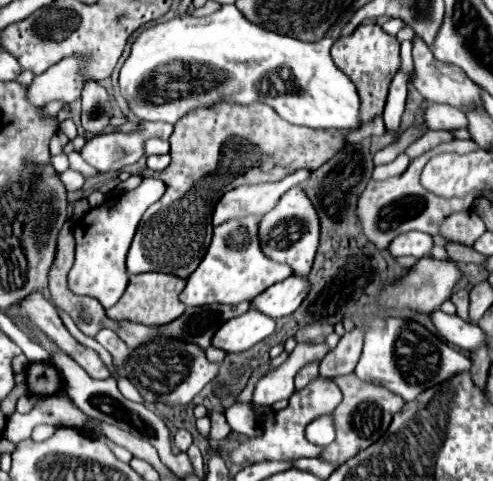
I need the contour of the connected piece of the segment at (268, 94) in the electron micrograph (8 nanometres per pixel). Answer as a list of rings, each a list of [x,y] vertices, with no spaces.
[[[222,5],[216,13],[206,17],[176,17],[162,25],[144,29],[132,45],[128,59],[120,69],[120,95],[126,99],[128,109],[140,121],[164,121],[176,123],[190,109],[198,105],[214,105],[218,101],[230,101],[248,105],[262,101],[270,105],[282,119],[312,129],[360,129],[360,99],[354,83],[332,61],[332,39],[324,37],[314,43],[306,43],[288,35],[272,33],[246,17],[242,17],[236,5]]]

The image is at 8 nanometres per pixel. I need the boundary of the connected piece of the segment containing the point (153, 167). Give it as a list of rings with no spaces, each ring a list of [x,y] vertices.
[[[154,155],[154,157],[148,157],[148,169],[150,171],[162,171],[166,169],[170,163],[170,155]]]

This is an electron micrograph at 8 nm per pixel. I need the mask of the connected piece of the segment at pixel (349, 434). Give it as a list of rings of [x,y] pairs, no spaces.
[[[354,373],[350,375],[342,375],[334,379],[336,385],[342,389],[344,399],[342,403],[336,407],[334,411],[334,421],[336,421],[336,439],[332,445],[328,445],[322,453],[322,457],[330,463],[338,463],[342,465],[346,459],[354,457],[358,451],[370,447],[374,441],[378,441],[384,431],[388,429],[392,415],[398,413],[404,407],[404,399],[394,395],[392,391],[388,391],[386,387],[380,385],[370,385],[370,383],[362,383],[358,377],[354,377]]]

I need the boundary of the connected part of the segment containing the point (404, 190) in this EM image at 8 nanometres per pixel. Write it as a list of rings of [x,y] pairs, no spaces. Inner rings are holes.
[[[424,153],[416,159],[412,159],[412,163],[404,171],[404,175],[398,175],[398,177],[380,181],[380,183],[370,181],[368,187],[364,189],[364,193],[360,195],[358,217],[360,217],[360,223],[364,227],[366,237],[378,249],[386,249],[394,237],[408,233],[408,231],[422,231],[428,235],[440,235],[440,225],[446,217],[450,217],[452,213],[468,211],[472,207],[476,193],[470,193],[468,197],[444,199],[444,197],[438,197],[434,193],[428,193],[428,189],[422,189],[420,173],[422,173],[424,165],[428,163],[428,159],[430,159],[430,155]]]

